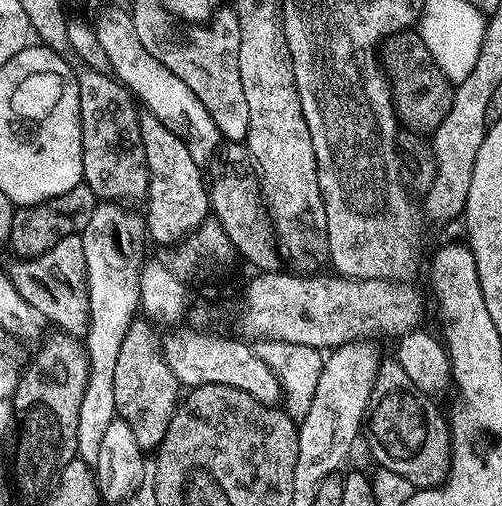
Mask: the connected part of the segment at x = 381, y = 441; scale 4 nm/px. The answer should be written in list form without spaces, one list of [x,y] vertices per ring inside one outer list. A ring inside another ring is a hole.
[[[395,360],[382,361],[371,388],[367,417],[363,423],[363,440],[369,445],[376,465],[382,470],[399,472],[411,480],[414,488],[436,488],[449,477],[449,465],[453,459],[453,447],[449,424],[444,413],[437,411],[437,406],[430,395],[425,394],[407,377],[407,372]]]

